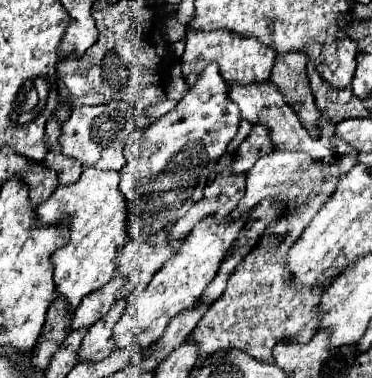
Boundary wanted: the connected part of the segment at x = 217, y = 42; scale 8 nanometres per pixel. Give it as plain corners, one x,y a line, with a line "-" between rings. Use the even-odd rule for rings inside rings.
188,31
186,37
186,51
182,55
182,75
188,85
196,83
198,73
204,71
204,67
212,61
218,63
222,79
228,83
262,83
264,79
270,79
270,71
274,65
274,51
258,43
256,39
246,39
232,35
228,31
212,31
212,33
192,33

